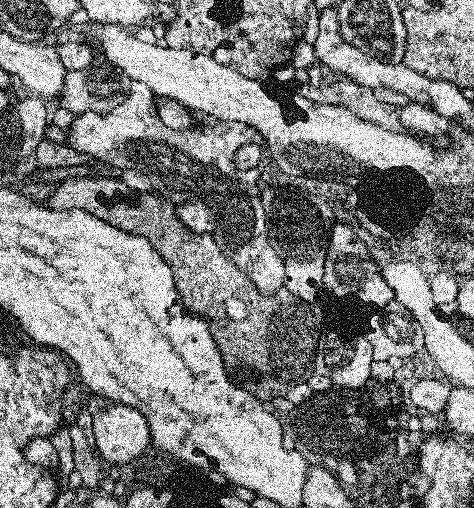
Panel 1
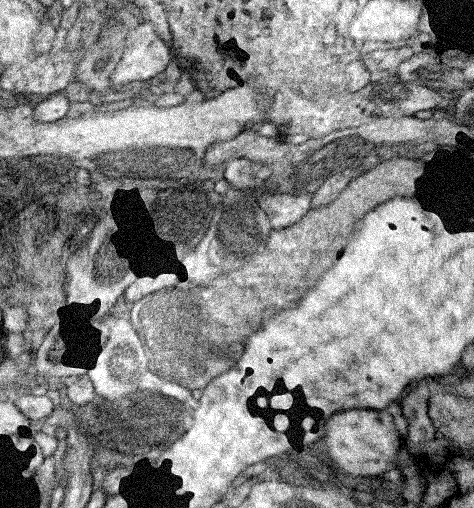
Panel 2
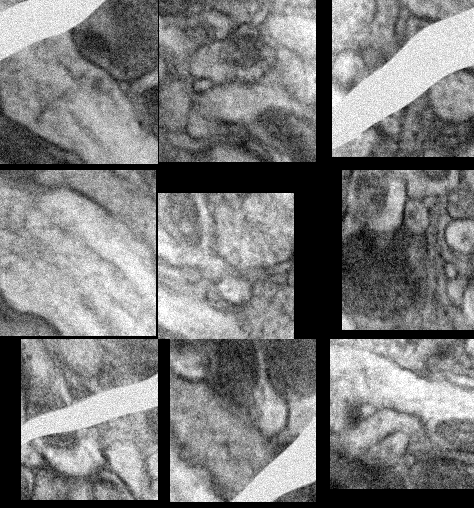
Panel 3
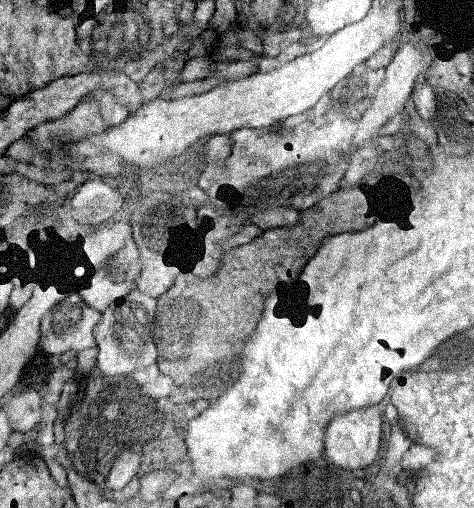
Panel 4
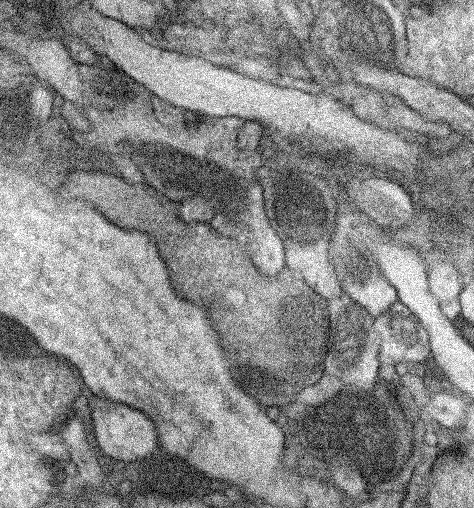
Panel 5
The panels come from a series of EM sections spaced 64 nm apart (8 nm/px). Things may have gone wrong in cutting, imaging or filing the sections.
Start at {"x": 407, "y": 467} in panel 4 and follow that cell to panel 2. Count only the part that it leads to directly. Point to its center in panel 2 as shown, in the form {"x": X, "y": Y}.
{"x": 470, "y": 473}

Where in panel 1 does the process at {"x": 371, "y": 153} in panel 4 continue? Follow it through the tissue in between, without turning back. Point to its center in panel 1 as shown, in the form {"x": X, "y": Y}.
{"x": 135, "y": 179}

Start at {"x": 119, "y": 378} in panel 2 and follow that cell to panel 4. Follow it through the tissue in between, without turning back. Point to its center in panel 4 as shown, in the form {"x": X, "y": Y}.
{"x": 124, "y": 332}

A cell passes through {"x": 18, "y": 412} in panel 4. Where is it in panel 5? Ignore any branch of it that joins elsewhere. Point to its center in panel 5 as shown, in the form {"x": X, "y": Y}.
{"x": 449, "y": 410}

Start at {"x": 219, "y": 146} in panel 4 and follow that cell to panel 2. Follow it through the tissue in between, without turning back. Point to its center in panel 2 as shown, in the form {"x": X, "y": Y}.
{"x": 246, "y": 175}

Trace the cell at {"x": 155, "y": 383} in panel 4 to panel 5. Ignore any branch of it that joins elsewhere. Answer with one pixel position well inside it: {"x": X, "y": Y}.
{"x": 311, "y": 396}

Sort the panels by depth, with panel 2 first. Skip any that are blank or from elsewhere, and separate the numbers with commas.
2, 3, 1, 5, 4

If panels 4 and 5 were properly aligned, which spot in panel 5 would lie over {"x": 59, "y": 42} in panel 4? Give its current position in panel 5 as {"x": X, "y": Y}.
{"x": 421, "y": 42}

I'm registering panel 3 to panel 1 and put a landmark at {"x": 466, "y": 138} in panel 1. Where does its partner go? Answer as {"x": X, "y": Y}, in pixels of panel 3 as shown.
{"x": 269, "y": 305}

